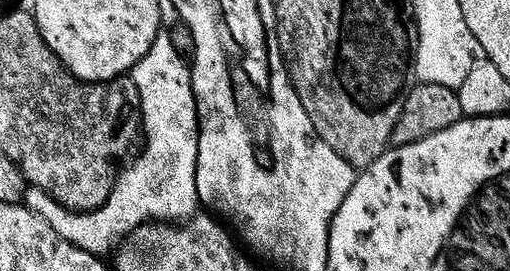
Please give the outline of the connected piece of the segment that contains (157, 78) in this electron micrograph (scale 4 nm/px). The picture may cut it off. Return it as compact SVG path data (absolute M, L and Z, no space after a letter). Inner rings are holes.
M167 32L159 33L149 52L145 52L145 56L141 56L141 60L131 67L129 76L133 84L137 84L139 93L143 151L139 155L136 153L120 169L105 204L90 212L76 212L59 205L44 190L35 190L33 194L36 207L48 206L55 210L54 218L45 208L40 209L41 220L45 220L45 224L49 224L49 228L56 230L62 238L74 246L80 246L82 250L90 250L92 254L102 255L103 246L109 245L118 234L126 235L136 226L150 223L150 218L187 220L197 210L195 169L199 117L187 87L184 58L177 56L176 39L171 39Z

